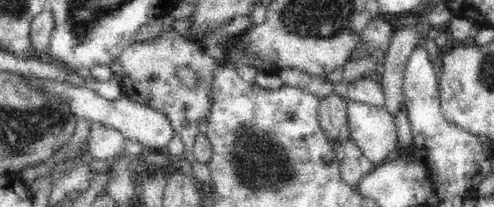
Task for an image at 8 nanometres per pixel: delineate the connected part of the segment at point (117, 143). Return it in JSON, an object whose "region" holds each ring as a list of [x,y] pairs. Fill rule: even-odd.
{"region":[[[94,123],[90,125],[90,133],[87,138],[88,152],[92,159],[111,162],[124,149],[126,141],[127,139],[118,130]]]}

